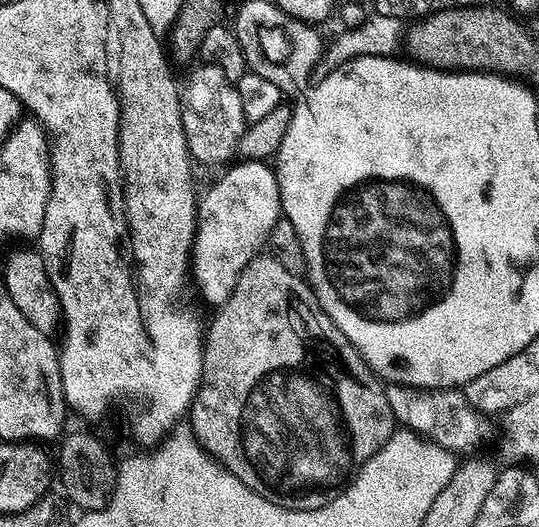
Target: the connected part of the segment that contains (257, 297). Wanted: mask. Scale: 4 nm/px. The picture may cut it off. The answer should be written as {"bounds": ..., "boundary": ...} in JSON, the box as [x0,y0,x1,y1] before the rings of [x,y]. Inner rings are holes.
{"bounds":[190,255,398,509],"boundary":[[[271,255],[256,257],[246,266],[242,275],[238,275],[238,283],[234,291],[228,296],[226,303],[215,310],[215,313],[216,318],[213,319],[209,329],[207,326],[204,337],[204,372],[200,378],[200,388],[196,390],[190,406],[190,424],[197,443],[222,467],[226,467],[226,471],[242,479],[246,487],[270,499],[270,503],[278,503],[278,507],[317,509],[327,505],[330,494],[339,490],[360,466],[366,464],[392,438],[398,428],[398,422],[388,402],[388,389],[385,382],[365,363],[360,352],[354,347],[354,343],[350,343],[350,339],[346,339],[340,328],[320,310],[318,299],[312,293],[312,286],[307,280],[286,271],[286,267],[282,267],[282,263],[278,263]]]}

